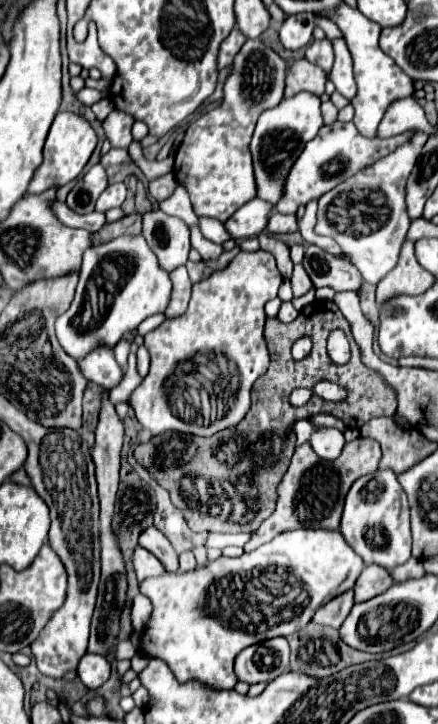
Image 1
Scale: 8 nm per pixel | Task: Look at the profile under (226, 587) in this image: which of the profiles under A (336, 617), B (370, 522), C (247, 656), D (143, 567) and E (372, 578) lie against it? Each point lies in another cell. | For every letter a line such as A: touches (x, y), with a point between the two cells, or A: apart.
A: touches (329, 602)
B: touches (351, 547)
C: touches (247, 647)
D: touches (152, 576)
E: touches (357, 576)

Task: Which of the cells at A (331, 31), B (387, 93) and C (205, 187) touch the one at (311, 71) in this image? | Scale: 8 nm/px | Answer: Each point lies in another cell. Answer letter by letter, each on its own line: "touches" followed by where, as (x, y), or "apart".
A: apart
B: apart
C: touches (284, 81)

